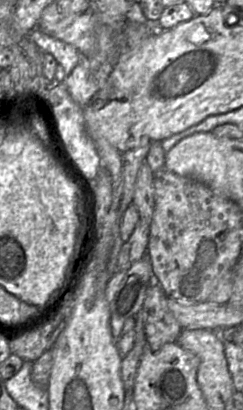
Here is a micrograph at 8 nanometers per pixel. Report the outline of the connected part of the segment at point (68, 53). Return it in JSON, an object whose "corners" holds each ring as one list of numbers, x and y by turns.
{"corners":[[41,29,32,30,29,37,44,53,55,57,58,64,64,68,65,78,84,60,74,46,46,34]]}

